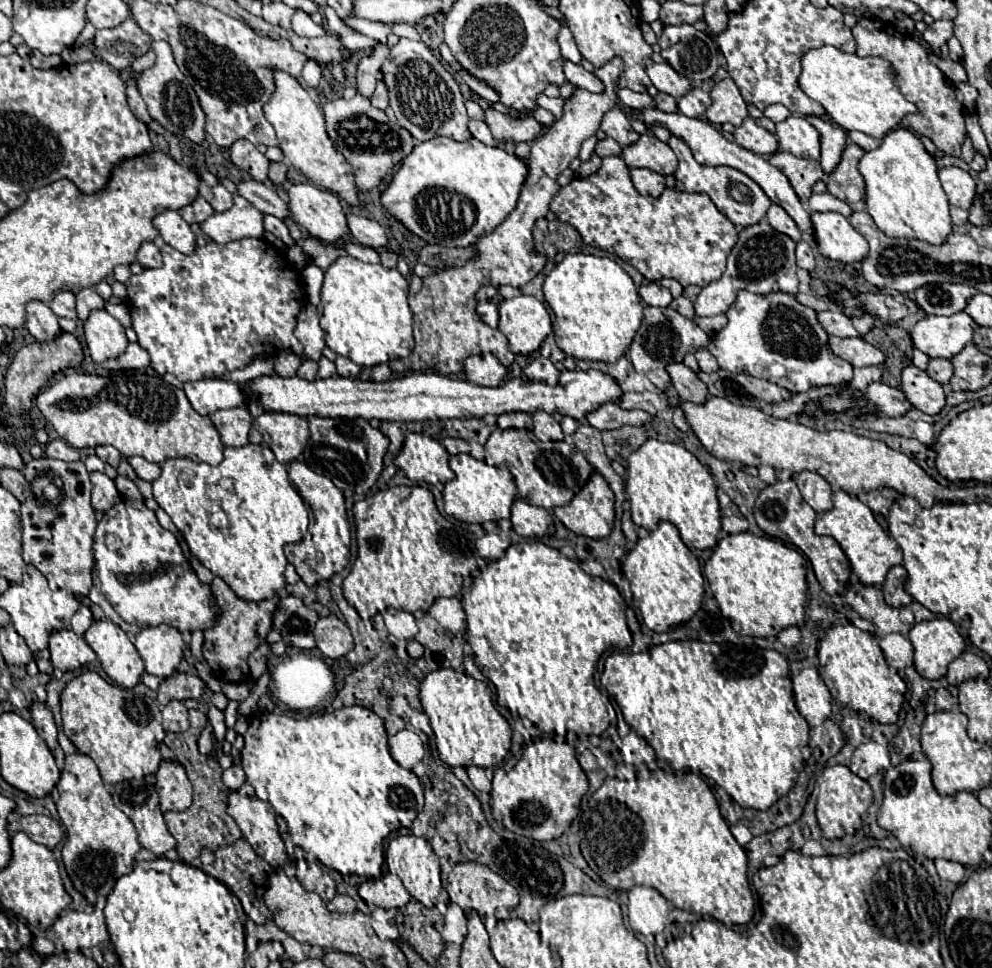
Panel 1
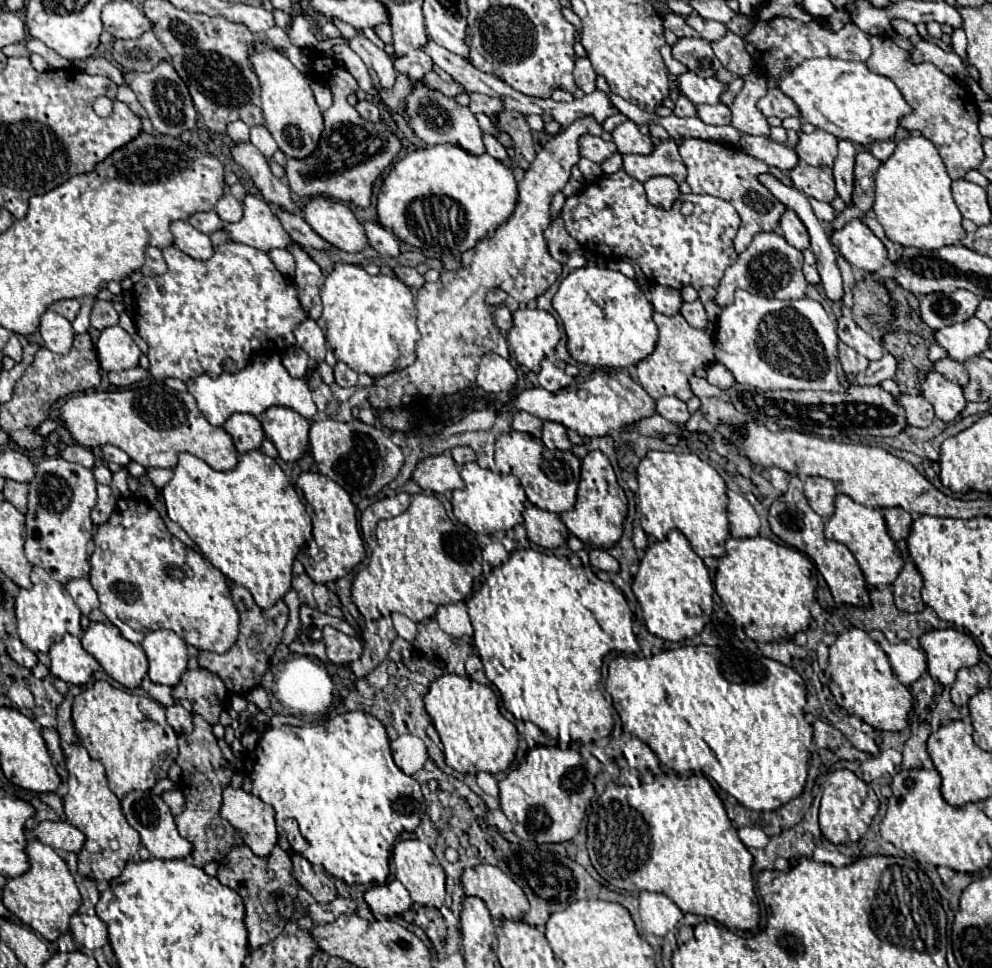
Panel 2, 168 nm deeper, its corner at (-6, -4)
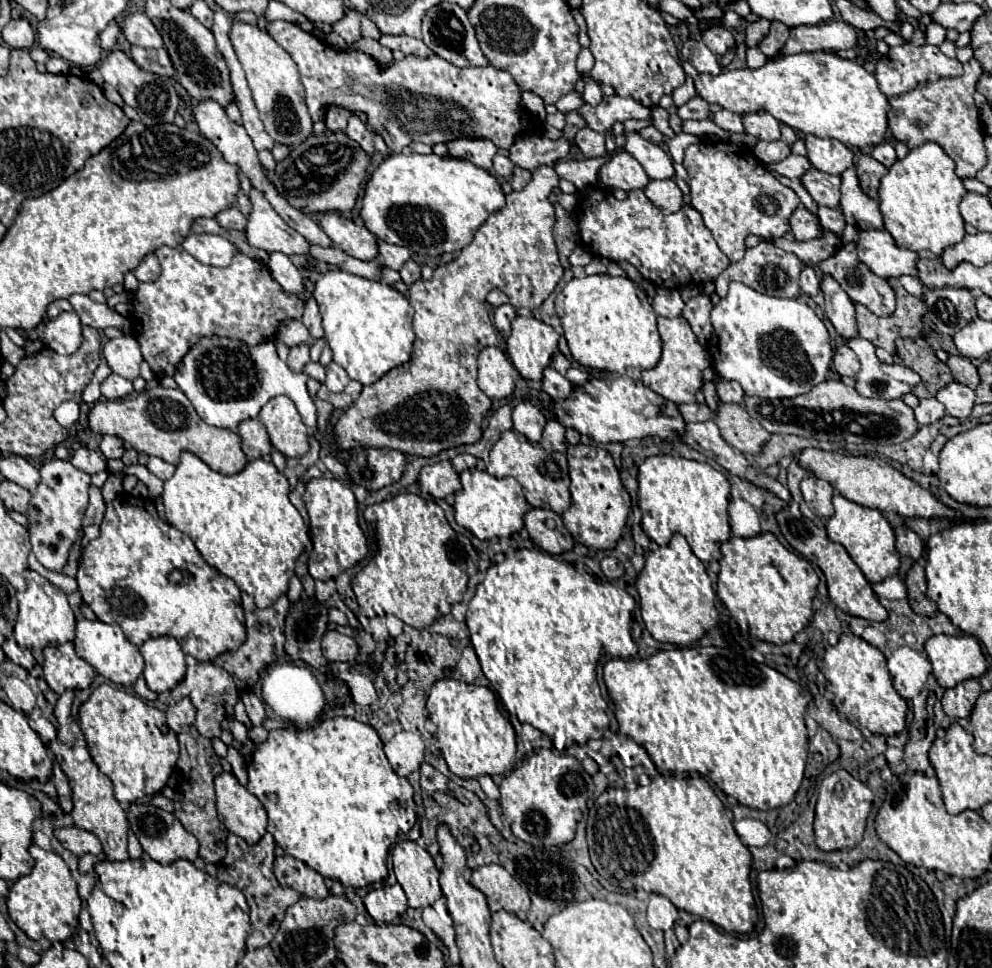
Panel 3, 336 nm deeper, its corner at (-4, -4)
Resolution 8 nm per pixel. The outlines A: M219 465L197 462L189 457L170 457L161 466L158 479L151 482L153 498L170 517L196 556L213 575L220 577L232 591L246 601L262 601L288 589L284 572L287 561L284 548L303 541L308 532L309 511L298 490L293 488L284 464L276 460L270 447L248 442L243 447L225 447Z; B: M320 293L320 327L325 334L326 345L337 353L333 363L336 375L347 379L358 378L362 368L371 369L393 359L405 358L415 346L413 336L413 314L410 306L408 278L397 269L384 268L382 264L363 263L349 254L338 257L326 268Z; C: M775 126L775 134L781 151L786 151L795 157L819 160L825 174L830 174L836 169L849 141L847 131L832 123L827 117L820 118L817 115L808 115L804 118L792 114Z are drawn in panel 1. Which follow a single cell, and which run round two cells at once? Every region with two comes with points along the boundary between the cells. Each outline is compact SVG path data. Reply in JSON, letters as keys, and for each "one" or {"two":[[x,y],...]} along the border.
{"A":"one","B":{"two":[[337,356],[347,356],[361,368]]},"C":{"two":[[804,118],[819,133],[820,160]]}}

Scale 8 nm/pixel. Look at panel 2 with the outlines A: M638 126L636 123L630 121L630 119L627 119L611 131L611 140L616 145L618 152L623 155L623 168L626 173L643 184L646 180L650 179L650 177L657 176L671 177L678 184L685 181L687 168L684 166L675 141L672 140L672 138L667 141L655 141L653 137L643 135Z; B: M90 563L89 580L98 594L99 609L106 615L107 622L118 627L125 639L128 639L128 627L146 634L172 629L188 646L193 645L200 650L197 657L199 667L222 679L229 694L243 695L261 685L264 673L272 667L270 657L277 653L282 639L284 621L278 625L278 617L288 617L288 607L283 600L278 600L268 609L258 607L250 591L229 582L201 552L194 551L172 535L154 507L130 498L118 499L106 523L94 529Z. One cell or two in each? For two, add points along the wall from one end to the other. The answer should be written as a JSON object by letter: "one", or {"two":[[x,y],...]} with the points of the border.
{"A":{"two":[[656,141],[648,154],[626,153],[623,156]]},"B":{"two":[[229,582],[229,595],[238,614],[236,640],[223,652],[200,650]]}}

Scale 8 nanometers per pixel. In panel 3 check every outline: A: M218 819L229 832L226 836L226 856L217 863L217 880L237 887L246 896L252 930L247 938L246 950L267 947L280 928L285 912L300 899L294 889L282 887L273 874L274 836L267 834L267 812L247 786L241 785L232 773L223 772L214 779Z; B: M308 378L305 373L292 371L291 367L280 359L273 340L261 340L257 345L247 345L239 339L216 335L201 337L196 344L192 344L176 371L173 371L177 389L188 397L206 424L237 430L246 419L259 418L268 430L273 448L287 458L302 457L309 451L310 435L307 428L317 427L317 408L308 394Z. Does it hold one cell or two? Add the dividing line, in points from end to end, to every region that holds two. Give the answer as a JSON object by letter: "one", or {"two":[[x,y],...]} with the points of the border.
{"A":{"two":[[229,833],[241,836],[248,843],[254,843],[266,834]]},"B":{"two":[[259,417],[259,411],[271,398],[284,394],[292,401],[299,417],[307,427]]}}

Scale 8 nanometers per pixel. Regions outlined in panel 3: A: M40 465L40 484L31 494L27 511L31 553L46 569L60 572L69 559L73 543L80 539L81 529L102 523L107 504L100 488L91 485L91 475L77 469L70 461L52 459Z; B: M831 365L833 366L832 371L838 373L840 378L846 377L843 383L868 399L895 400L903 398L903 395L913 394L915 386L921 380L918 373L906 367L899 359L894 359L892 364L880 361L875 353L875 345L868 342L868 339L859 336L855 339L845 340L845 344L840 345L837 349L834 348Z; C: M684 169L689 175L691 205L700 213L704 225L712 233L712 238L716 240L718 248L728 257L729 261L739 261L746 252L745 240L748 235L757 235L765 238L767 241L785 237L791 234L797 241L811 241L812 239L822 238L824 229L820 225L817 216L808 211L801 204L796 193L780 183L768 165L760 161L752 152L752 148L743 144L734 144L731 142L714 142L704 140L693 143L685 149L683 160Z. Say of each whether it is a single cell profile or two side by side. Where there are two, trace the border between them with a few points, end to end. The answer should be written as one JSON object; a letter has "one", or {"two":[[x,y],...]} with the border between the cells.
{"A":{"two":[[91,485],[88,488],[88,504],[81,519],[82,527]]},"B":{"two":[[845,343],[859,361],[858,370],[851,376],[846,377]]},"C":{"two":[[801,204],[789,216],[790,232]]}}

